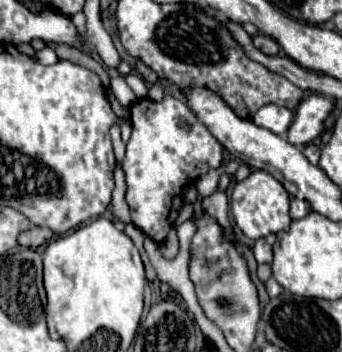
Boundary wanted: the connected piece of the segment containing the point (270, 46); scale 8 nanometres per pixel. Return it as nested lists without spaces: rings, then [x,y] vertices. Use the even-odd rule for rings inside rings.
[[[265,34],[253,36],[253,44],[257,44],[257,48],[261,48],[261,52],[265,52],[267,56],[277,56],[279,54],[279,44]]]

